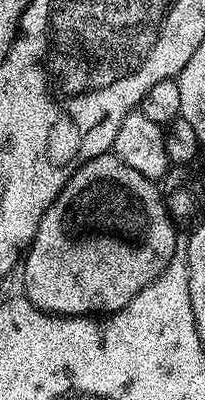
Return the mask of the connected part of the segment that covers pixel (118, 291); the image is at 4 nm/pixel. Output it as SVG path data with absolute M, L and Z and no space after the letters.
M114 153L98 155L69 177L59 196L41 217L41 225L21 263L25 298L53 315L106 317L119 311L141 289L157 283L175 255L176 224L163 203L163 192L152 180L129 169Z

